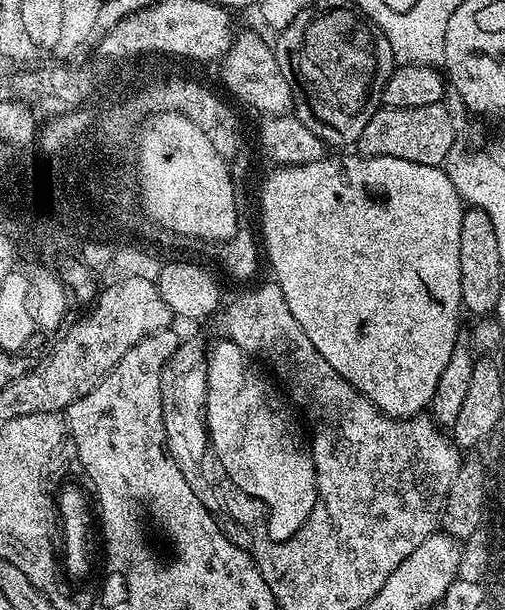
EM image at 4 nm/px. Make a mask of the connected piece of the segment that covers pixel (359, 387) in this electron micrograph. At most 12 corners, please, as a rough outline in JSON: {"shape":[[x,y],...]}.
{"shape":[[335,152],[259,186],[293,320],[413,418],[457,345],[443,166]]}

